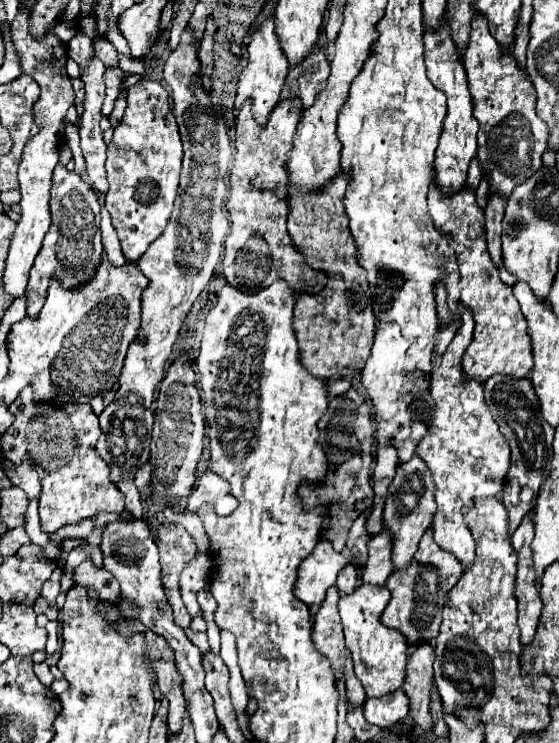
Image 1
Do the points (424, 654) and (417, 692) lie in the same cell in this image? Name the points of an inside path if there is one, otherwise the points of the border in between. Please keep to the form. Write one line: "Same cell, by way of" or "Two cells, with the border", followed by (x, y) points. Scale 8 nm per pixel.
Same cell, by way of (421, 673)

